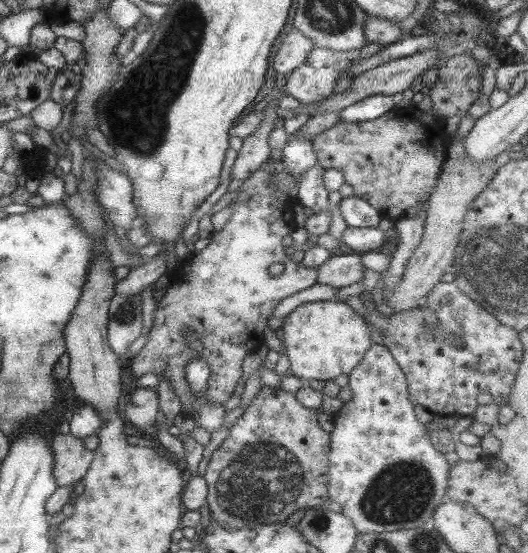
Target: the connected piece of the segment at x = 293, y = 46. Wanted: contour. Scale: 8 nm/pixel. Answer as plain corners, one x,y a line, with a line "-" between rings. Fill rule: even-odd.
295,28
283,39
282,47
278,49
274,59
274,70
282,75
288,75
304,64
310,51
314,49
308,37

